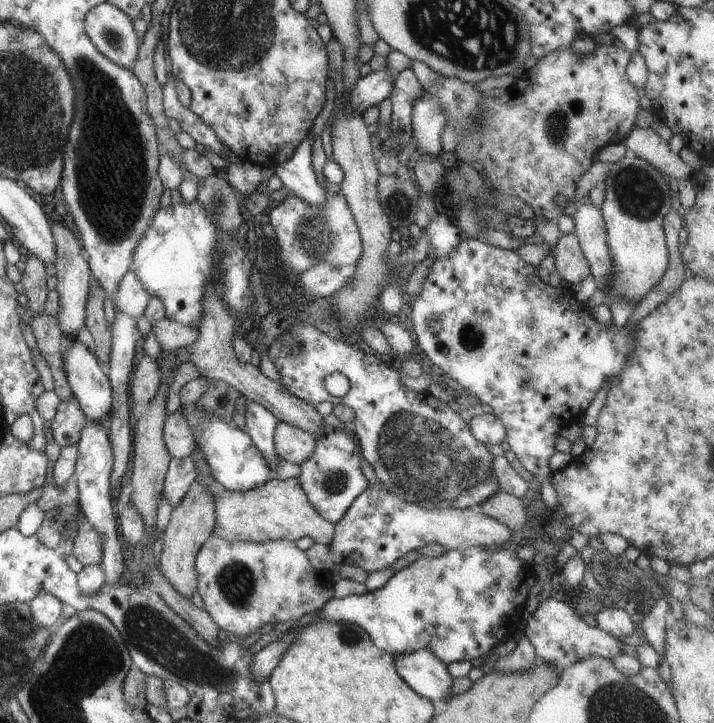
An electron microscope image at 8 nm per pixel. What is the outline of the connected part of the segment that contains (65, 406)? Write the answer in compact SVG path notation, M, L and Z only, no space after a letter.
M72 395L64 398L57 405L56 412L50 421L53 439L59 447L77 442L85 422L86 418L77 400Z

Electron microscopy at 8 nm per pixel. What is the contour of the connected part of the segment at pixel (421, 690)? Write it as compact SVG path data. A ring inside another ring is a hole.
M429 649L415 650L393 657L397 674L419 696L435 702L446 700L453 679L444 665Z

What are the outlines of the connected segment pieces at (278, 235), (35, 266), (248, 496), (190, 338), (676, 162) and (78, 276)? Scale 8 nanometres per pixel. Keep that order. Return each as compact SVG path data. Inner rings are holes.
M339 191L336 193L325 192L325 202L319 206L309 206L301 198L297 198L293 192L288 192L285 199L277 202L276 206L269 210L268 220L274 228L274 241L277 247L277 264L275 272L281 268L287 268L287 272L303 272L315 266L317 262L325 262L328 267L340 269L346 265L354 266L357 258L361 254L361 239L358 233L357 225L353 216L350 214L349 207L343 194Z
M27 254L18 285L22 287L22 293L27 297L25 308L32 313L31 317L43 313L43 303L49 291L45 285L47 278L43 262L39 262L35 256Z
M271 477L261 486L245 492L231 492L225 489L217 494L212 489L211 494L215 508L215 526L212 534L217 534L227 542L263 542L277 539L295 541L302 536L309 536L315 543L328 546L334 535L334 523L327 522L315 512L296 478L279 480Z
M169 319L159 320L149 327L162 352L172 352L180 346L189 346L197 340L199 334L198 328L183 326Z
M633 127L622 140L625 148L634 156L649 162L653 168L661 171L666 178L685 180L691 177L693 170L677 154L674 154L667 142L661 139L651 127Z
M48 222L50 224L51 234L55 246L55 278L59 298L59 312L57 313L57 326L61 330L61 334L68 339L76 338L77 332L83 328L83 316L86 300L88 297L88 284L90 281L91 271L89 265L81 257L79 251L81 246L77 240L77 236L71 234L63 224L59 222Z

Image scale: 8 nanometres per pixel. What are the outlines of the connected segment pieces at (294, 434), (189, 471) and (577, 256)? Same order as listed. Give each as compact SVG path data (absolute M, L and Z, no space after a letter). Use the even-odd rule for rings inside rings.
M277 421L273 434L273 448L281 459L299 465L311 456L315 440L309 432Z
M190 456L180 459L171 457L161 492L171 508L175 508L181 502L185 492L189 490L189 484L195 480L195 476L197 476L197 470L195 470L195 462L191 460Z
M573 232L562 233L550 253L555 259L555 270L566 286L579 284L580 280L589 276L589 264L585 260L585 256L579 248L577 236Z

